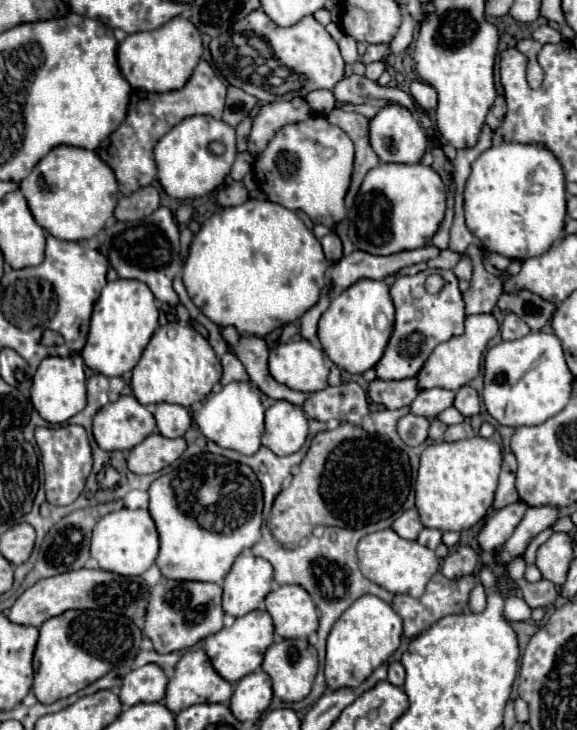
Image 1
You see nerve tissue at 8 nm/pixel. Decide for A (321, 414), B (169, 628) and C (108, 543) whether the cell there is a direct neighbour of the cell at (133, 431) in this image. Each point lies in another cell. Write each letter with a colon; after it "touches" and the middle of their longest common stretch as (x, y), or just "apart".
A: apart
B: apart
C: apart

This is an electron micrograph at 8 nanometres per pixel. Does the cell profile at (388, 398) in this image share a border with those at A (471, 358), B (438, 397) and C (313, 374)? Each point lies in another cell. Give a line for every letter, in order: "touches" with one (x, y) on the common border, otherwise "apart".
A: touches (418, 382)
B: touches (415, 396)
C: apart

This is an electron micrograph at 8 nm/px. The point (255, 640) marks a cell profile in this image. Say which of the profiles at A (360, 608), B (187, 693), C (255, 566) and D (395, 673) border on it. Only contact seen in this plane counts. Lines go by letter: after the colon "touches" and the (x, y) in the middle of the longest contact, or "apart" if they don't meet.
A: apart
B: touches (215, 668)
C: touches (247, 612)
D: apart

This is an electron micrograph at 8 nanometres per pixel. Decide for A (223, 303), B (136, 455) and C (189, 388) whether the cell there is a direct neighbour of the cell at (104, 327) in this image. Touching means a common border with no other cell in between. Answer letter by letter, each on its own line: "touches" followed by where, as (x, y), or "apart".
A: apart
B: apart
C: touches (144, 349)

